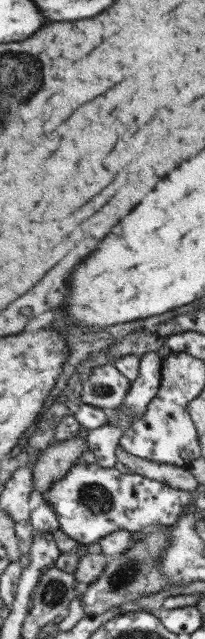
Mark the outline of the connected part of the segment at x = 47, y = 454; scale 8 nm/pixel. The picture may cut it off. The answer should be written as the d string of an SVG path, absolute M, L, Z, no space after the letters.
M83 438L60 441L43 450L35 460L32 471L35 491L47 494L58 480L67 476L72 467L81 461L81 454L87 450L90 450L88 441Z

